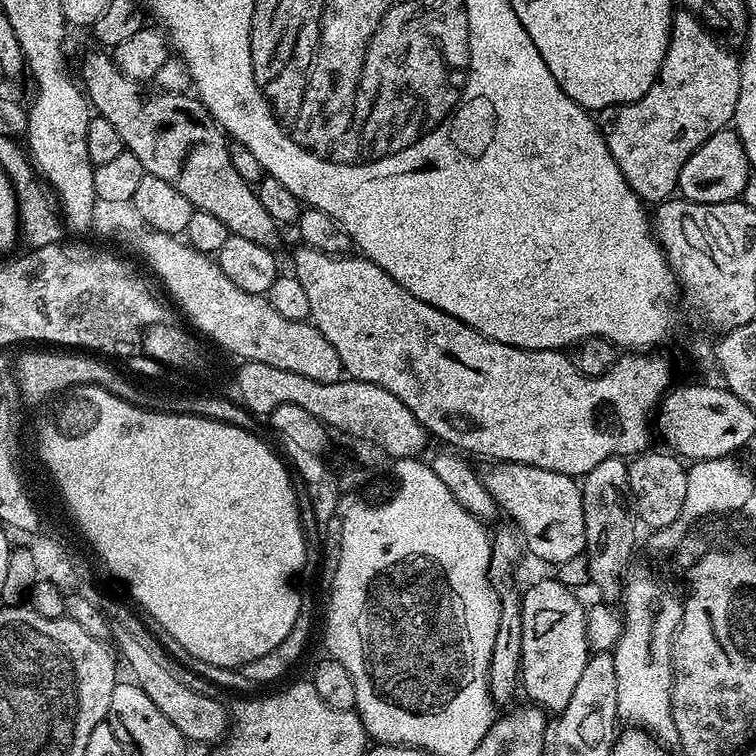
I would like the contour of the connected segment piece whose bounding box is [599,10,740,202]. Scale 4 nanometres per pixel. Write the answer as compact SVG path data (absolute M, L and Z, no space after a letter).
M677 11L672 18L672 37L668 43L666 58L662 62L660 72L656 75L654 86L650 86L650 90L646 90L646 94L642 94L642 98L638 98L633 104L621 104L607 109L603 113L604 120L599 121L600 131L604 133L606 146L610 150L610 154L614 154L614 162L618 162L618 170L622 170L630 190L634 190L634 194L638 194L640 199L645 202L663 202L669 199L677 191L678 174L682 174L682 166L686 166L686 158L690 158L690 154L694 154L694 150L698 150L698 146L702 146L702 142L706 142L706 138L710 138L716 132L720 132L733 123L738 106L738 94L740 93L740 60L737 57L732 57L711 35L715 36L708 25L703 24L693 12Z

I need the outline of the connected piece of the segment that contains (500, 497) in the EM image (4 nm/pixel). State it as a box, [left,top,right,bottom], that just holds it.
[482,462,586,566]

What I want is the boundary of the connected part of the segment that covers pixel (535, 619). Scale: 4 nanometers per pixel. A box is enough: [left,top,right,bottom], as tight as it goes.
[520,578,590,714]

